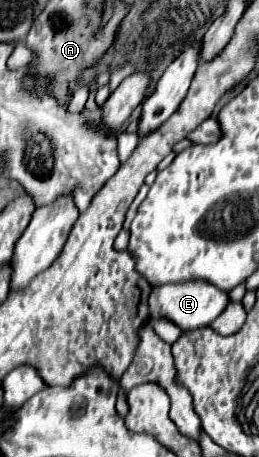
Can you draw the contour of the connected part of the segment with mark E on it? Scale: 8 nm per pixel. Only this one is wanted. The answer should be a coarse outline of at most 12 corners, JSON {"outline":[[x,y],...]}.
{"outline":[[210,282],[156,286],[150,318],[182,330],[214,322],[230,304]]}

